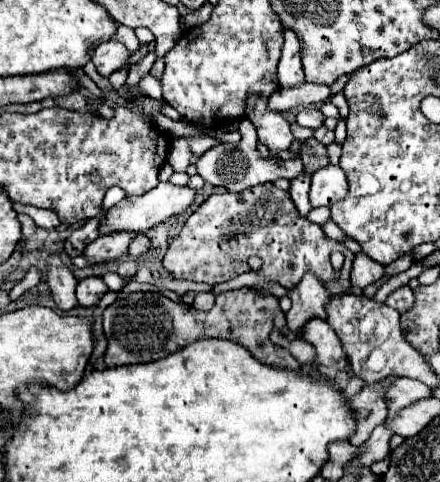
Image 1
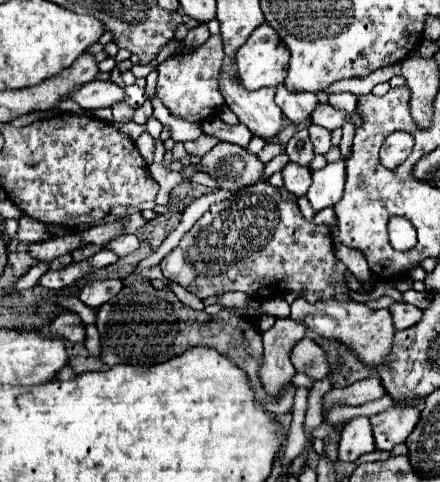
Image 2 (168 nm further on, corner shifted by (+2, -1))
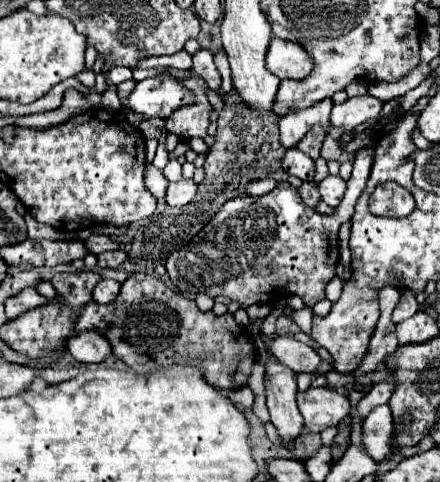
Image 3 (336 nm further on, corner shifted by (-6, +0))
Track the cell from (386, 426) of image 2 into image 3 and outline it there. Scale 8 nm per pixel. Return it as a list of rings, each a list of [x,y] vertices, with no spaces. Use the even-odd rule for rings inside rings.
[[[388,404],[374,408],[362,424],[362,444],[368,454],[380,462],[394,450],[394,422]]]

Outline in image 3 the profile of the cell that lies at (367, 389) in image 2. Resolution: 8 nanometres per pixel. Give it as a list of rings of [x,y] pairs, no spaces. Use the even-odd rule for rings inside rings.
[[[308,388],[306,392],[298,392],[298,408],[304,416],[306,428],[310,432],[322,432],[328,426],[338,426],[340,420],[344,416],[350,414],[352,404],[344,394],[338,394],[336,390],[328,390],[328,388]]]

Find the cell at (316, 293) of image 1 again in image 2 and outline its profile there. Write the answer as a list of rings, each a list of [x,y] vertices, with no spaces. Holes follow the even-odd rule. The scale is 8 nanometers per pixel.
[[[276,319],[274,327],[262,333],[264,361],[258,375],[268,395],[280,395],[284,383],[292,381],[296,369],[290,361],[290,351],[304,333],[304,323],[296,323],[292,319]]]

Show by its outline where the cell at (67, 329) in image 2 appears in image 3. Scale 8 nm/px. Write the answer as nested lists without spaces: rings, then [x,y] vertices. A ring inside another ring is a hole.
[[[84,330],[66,338],[66,348],[80,362],[102,362],[108,354],[112,354],[108,340],[96,330]]]

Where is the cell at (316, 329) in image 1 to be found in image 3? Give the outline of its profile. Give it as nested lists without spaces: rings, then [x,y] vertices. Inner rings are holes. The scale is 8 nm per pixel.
[[[278,336],[272,346],[270,352],[288,368],[292,368],[294,372],[306,372],[306,374],[316,374],[322,358],[318,356],[318,352],[308,346],[302,344],[294,338],[286,338],[286,336]]]

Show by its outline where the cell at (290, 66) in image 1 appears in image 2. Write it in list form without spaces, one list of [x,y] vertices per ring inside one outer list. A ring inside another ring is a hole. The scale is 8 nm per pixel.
[[[280,85],[276,89],[278,89],[276,103],[290,123],[300,125],[312,117],[314,109],[318,105],[318,97],[314,93],[292,93],[284,85]]]

